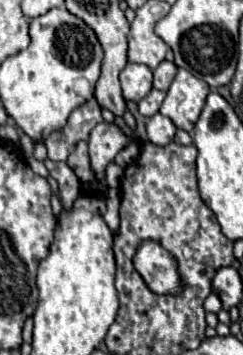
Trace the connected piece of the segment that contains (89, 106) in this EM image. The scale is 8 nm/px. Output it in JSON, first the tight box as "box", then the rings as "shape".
{"box":[44,97,102,161],"shape":[[[92,97],[90,101],[86,101],[84,105],[80,105],[78,109],[74,109],[68,117],[68,123],[50,133],[50,137],[46,137],[44,145],[48,149],[48,159],[52,161],[66,161],[68,151],[76,147],[78,141],[86,141],[90,131],[94,129],[94,125],[98,125],[102,121],[100,115],[100,105],[98,101]]]}

